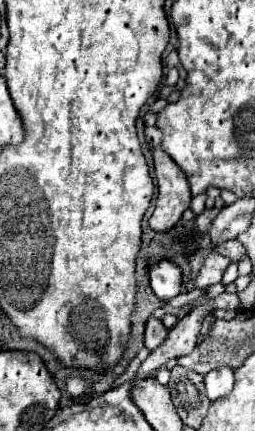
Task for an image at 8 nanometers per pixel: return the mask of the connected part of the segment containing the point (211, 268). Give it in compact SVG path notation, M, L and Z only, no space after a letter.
M210 252L210 256L204 260L204 264L202 264L202 268L194 280L194 286L200 290L206 290L206 288L218 284L222 280L228 264L230 264L230 260L226 260L224 256Z

